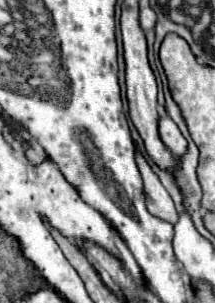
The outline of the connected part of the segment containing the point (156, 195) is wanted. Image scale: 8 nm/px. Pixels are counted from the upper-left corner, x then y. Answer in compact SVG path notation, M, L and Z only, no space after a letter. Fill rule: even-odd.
M137 154L137 166L141 170L143 176L143 186L145 186L145 200L147 200L147 210L165 220L175 224L177 222L177 210L175 204L171 200L171 196L167 194L167 190L161 186L159 178L155 176L155 172L151 170L151 166L145 162L145 158L141 154Z

